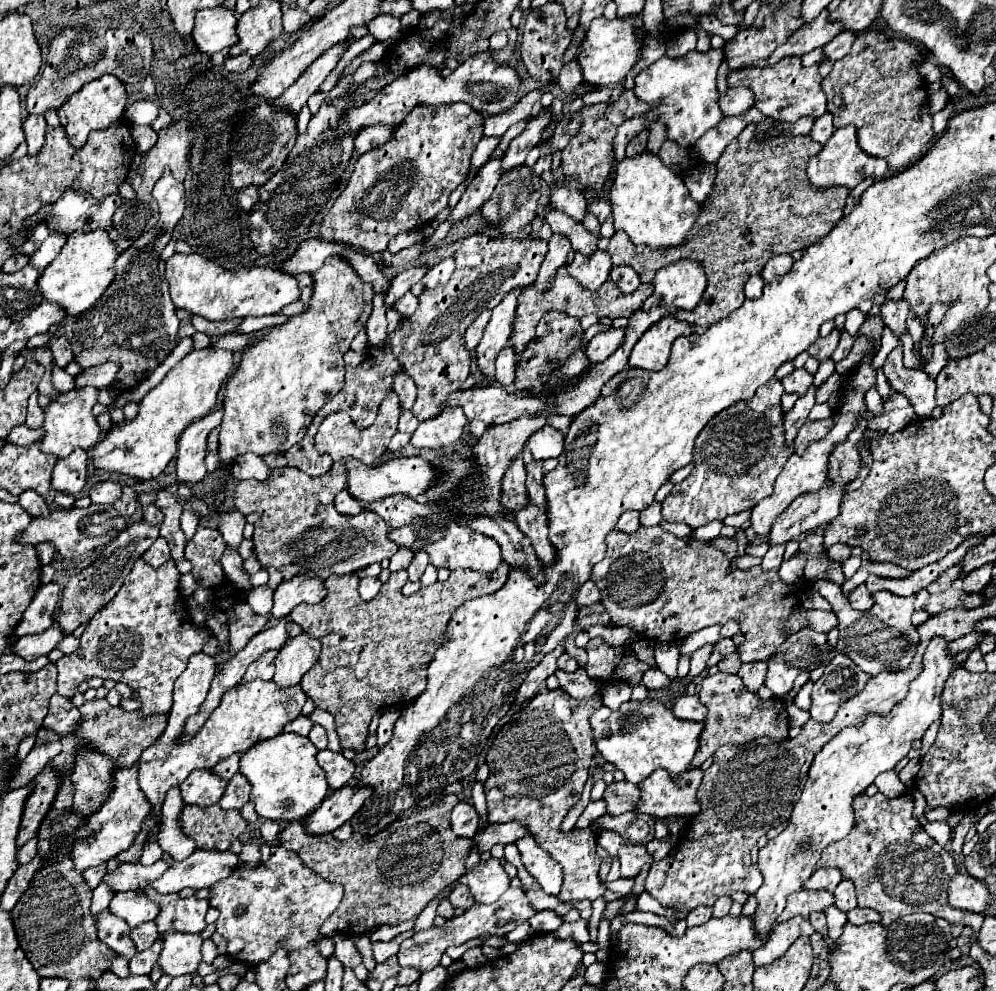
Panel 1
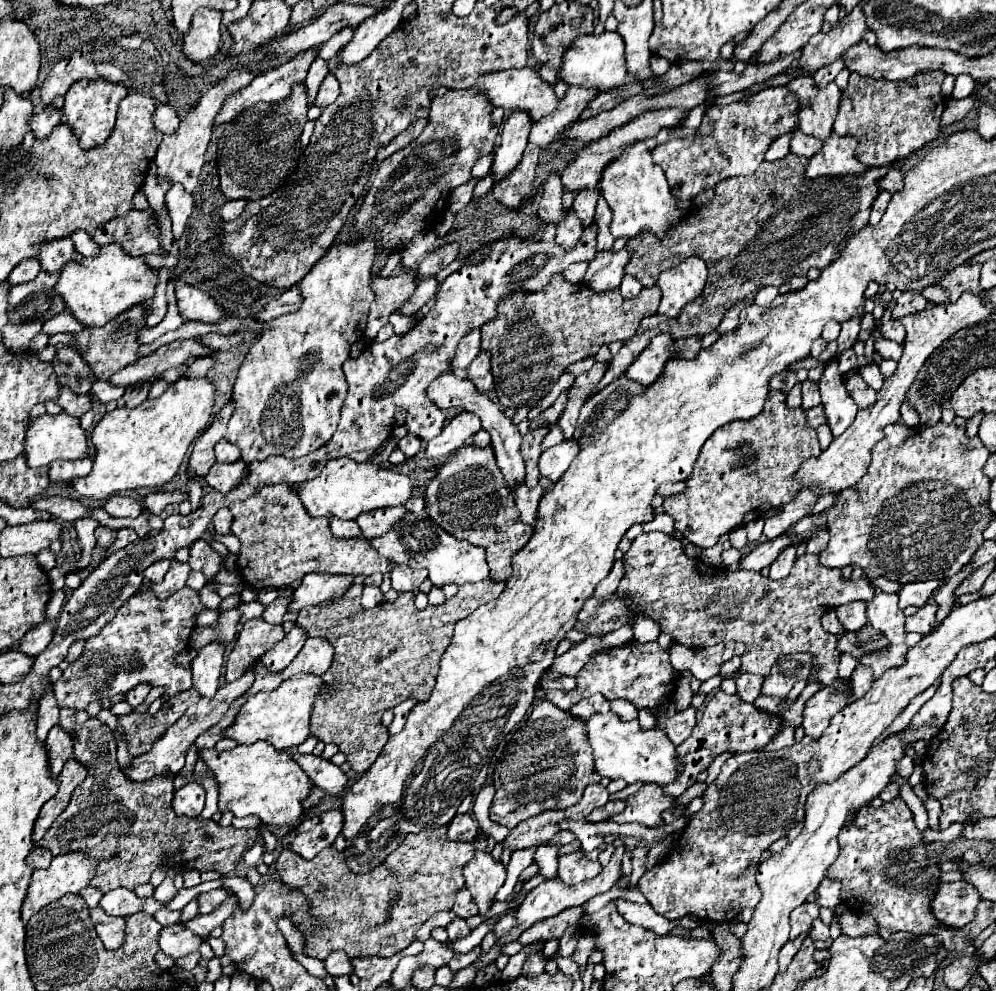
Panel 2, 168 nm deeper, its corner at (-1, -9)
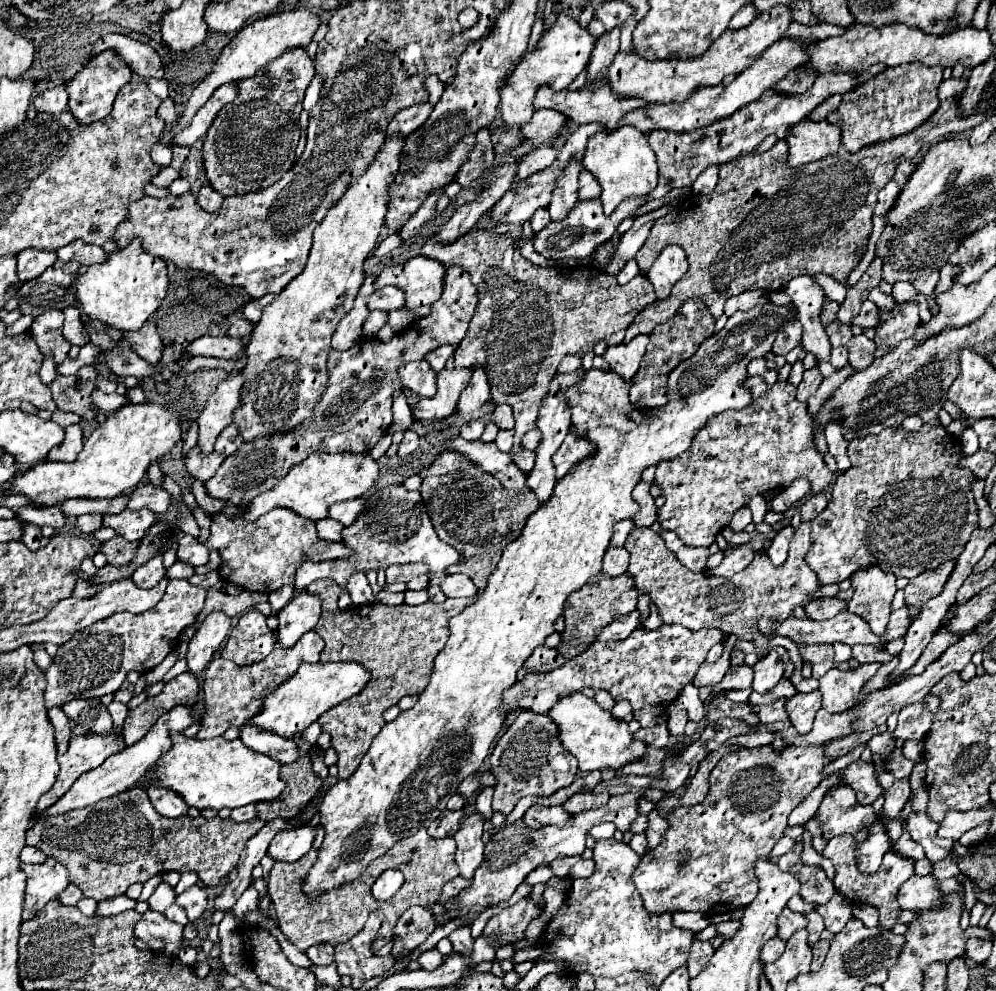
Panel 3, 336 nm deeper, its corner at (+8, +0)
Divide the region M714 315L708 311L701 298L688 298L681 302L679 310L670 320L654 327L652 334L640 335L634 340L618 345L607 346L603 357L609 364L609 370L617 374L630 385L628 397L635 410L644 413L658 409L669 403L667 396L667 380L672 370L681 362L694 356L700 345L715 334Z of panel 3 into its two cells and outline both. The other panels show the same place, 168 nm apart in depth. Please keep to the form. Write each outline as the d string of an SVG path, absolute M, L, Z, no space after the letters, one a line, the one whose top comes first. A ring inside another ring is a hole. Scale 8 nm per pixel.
M692 297L681 302L678 312L670 320L654 327L652 334L649 334L649 341L640 369L629 381L628 397L630 402L634 404L635 410L641 413L646 410L648 413L669 403L667 396L668 375L681 365L681 362L688 361L688 358L694 356L700 349L700 345L715 334L715 323L716 319L708 311L706 303L701 298Z
M640 335L627 343L607 346L603 357L609 364L609 370L629 383L640 369L648 341L649 335Z

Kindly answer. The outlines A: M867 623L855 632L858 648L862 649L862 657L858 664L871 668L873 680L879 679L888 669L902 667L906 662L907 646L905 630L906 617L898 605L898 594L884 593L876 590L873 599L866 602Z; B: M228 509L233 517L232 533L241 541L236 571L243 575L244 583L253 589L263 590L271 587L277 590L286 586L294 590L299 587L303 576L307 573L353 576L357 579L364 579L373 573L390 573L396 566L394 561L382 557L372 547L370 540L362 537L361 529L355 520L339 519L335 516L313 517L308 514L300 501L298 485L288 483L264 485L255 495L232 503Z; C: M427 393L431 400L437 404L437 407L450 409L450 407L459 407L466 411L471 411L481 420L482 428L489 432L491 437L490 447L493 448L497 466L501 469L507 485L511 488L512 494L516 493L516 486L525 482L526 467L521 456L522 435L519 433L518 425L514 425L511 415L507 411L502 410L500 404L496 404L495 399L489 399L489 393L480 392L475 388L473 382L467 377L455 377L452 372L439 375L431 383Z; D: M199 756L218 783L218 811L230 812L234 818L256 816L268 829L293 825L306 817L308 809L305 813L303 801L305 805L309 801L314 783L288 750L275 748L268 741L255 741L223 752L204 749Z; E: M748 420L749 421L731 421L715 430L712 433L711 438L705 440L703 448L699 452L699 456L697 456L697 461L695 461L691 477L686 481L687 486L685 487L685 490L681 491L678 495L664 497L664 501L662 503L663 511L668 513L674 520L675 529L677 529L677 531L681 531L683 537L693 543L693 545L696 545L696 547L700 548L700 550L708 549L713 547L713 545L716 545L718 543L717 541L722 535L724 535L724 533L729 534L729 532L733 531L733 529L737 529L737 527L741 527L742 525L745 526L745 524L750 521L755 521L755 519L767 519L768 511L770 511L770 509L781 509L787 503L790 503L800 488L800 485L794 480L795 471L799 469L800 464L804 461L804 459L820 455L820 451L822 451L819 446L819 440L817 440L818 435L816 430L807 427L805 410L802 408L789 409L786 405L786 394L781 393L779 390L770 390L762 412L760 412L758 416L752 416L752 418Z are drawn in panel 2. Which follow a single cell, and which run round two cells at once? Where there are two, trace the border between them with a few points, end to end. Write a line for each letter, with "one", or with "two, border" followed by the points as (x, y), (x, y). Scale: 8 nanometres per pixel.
A: one
B: two, border (330, 516), (329, 528), (336, 536), (340, 538), (361, 536)
C: one
D: one
E: one

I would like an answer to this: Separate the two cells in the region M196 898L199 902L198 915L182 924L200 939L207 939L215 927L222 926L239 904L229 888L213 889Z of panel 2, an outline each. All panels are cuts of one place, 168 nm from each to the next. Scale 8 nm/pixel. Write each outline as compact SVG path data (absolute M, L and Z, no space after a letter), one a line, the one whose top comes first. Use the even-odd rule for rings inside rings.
M229 888L226 889L213 889L207 893L201 893L196 897L199 902L198 913L206 914L211 913L220 907L222 903L230 901L231 898L235 898Z
M231 898L230 901L226 901L226 903L222 903L220 907L217 907L215 911L206 914L198 913L193 919L189 919L189 921L182 924L200 939L207 939L215 927L222 926L223 922L233 914L237 904L239 904L238 901Z

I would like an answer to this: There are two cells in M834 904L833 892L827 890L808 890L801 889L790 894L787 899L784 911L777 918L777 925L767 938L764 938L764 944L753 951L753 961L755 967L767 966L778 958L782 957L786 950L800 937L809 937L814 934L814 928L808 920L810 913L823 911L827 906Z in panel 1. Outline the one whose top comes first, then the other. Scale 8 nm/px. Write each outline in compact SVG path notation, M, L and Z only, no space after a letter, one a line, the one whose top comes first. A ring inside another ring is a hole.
M801 889L790 894L784 911L777 918L777 923L786 922L794 917L809 918L810 913L823 911L834 904L833 892L827 890Z
M794 917L786 922L777 923L770 935L764 938L764 944L753 951L755 967L767 966L782 957L786 950L800 937L814 934L810 920Z

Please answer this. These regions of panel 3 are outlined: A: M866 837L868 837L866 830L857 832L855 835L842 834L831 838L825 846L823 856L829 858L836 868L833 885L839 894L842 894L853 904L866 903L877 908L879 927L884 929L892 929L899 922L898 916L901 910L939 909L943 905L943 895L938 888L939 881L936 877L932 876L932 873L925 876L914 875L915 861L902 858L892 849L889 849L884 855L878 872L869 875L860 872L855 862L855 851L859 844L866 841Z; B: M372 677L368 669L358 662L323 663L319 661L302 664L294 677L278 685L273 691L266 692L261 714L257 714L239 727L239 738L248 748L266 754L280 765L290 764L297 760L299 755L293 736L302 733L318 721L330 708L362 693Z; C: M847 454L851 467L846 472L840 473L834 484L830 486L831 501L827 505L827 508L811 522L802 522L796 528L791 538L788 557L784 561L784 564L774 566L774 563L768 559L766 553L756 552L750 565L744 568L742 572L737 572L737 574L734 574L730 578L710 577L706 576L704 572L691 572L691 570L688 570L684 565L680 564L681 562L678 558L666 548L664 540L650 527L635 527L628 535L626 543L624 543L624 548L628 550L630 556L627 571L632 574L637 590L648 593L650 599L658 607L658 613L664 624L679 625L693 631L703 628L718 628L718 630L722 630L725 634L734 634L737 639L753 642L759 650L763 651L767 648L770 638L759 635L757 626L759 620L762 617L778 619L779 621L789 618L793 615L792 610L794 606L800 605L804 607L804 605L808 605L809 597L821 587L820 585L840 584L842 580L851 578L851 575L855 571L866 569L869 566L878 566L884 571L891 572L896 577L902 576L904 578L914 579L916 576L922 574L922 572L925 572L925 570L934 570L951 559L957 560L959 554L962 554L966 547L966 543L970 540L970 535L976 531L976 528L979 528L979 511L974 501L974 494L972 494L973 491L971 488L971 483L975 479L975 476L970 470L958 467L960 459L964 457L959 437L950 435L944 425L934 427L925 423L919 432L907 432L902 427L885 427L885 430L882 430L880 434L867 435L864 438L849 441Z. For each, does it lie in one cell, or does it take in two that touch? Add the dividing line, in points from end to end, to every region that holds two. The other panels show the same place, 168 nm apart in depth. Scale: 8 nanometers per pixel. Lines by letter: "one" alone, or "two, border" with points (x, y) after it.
A: two, border (913, 875), (910, 875), (898, 887), (896, 899), (901, 909)
B: two, border (246, 723), (261, 726), (279, 736), (292, 738)
C: two, border (811, 522), (810, 544), (803, 559), (814, 572), (819, 585)

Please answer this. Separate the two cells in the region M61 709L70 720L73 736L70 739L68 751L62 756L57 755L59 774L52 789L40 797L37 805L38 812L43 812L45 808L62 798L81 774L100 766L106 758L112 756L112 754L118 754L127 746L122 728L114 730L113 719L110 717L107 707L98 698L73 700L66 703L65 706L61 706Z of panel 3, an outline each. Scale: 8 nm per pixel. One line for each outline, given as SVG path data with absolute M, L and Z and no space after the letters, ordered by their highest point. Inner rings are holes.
M98 698L77 699L61 706L70 720L73 735L109 734L114 730L107 707Z
M122 728L105 735L73 735L68 751L62 756L57 755L59 774L52 789L40 797L37 811L43 812L52 803L56 803L70 790L81 774L100 766L106 758L118 754L126 746Z

